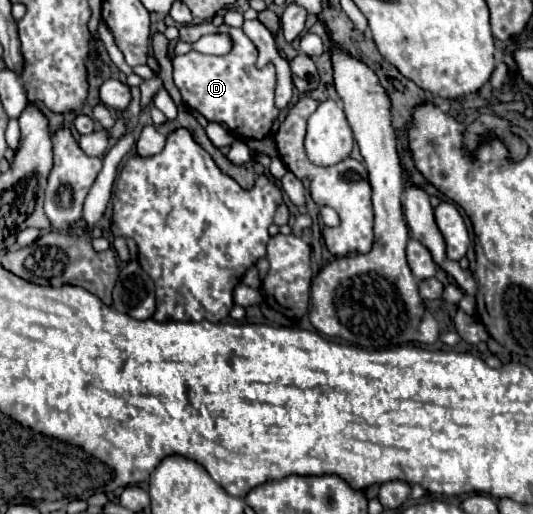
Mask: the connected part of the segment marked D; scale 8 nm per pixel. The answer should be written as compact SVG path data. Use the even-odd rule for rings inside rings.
M210 21L198 23L192 27L180 29L180 41L194 43L202 35L226 33L232 37L232 51L226 55L202 55L198 51L190 51L174 57L174 83L182 93L182 99L202 113L208 121L224 123L230 131L238 133L242 139L264 139L272 123L278 119L280 109L274 103L274 87L276 87L276 69L274 65L266 65L262 69L256 67L256 47L244 35L242 29L236 27L214 27Z

